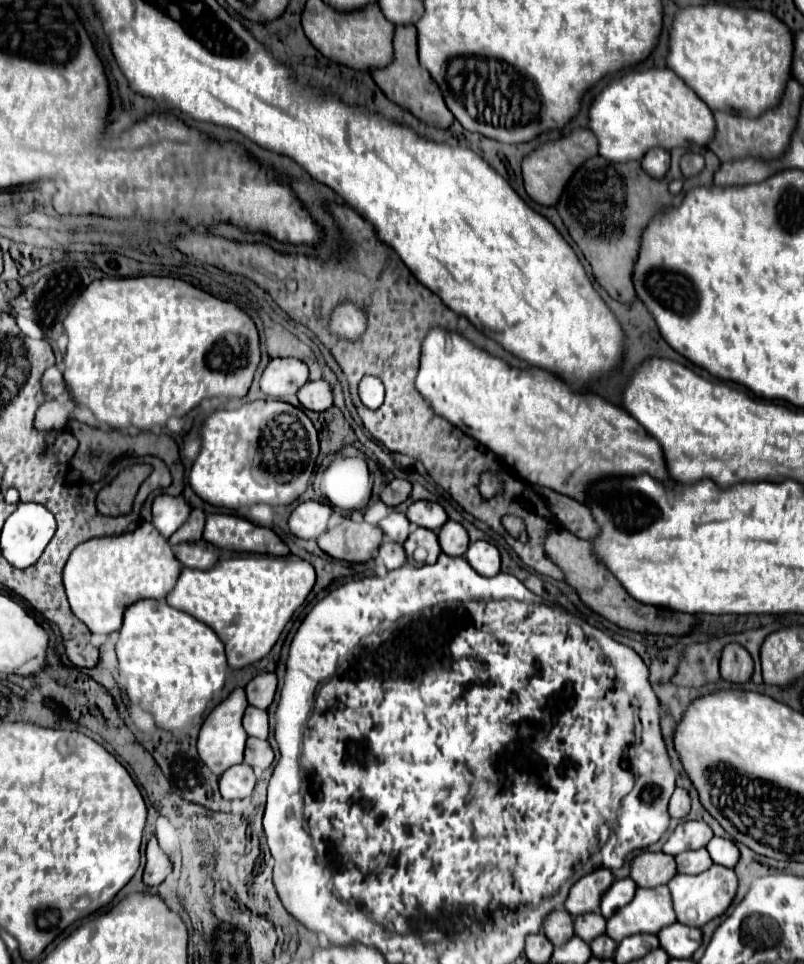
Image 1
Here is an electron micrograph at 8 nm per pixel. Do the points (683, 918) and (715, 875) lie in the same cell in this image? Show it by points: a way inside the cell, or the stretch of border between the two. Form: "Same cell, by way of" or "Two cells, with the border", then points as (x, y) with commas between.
Same cell, by way of (682, 909)

